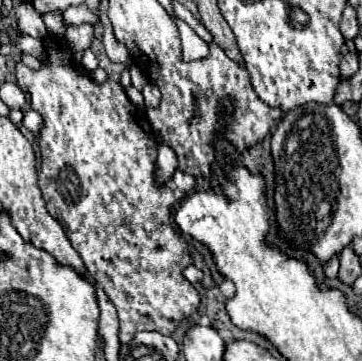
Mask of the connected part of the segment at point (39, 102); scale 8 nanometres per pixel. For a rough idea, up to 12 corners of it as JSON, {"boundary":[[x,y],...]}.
{"boundary":[[59,39],[17,85],[39,187],[119,313],[119,341],[197,311],[147,115]]}

